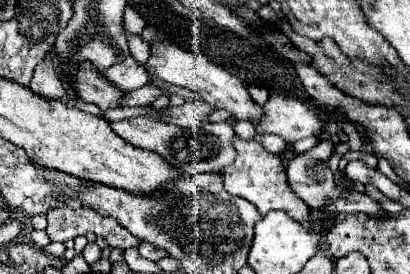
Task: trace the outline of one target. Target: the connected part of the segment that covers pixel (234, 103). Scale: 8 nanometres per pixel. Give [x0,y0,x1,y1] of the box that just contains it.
[147,42,263,122]

